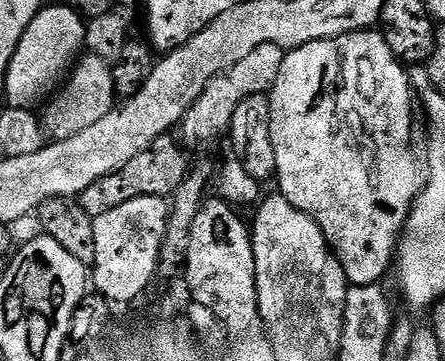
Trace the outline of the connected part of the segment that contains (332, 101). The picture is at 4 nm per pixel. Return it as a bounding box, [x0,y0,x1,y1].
[270,29,428,286]

